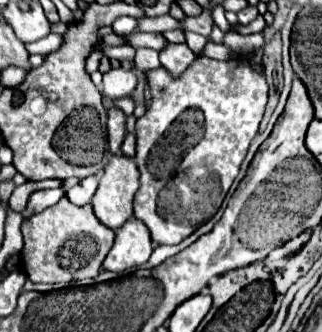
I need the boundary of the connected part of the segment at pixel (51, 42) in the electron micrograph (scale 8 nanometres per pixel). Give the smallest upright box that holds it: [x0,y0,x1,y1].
[26,34,62,55]

